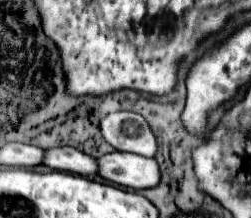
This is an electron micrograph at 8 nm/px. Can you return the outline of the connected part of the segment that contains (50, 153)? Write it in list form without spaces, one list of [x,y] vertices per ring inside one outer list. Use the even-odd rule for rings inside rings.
[[[55,147],[55,149],[45,149],[43,165],[57,169],[57,171],[67,171],[67,173],[77,173],[77,175],[91,175],[97,173],[95,159],[85,155],[83,151],[75,147]]]

